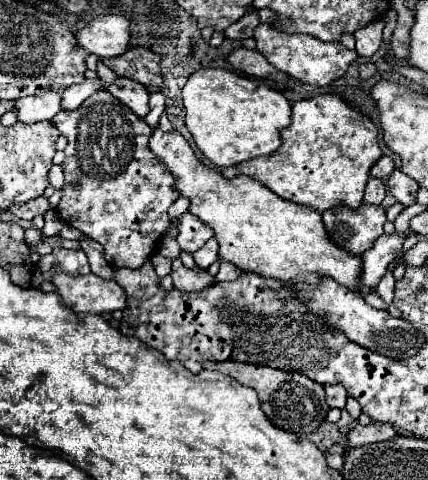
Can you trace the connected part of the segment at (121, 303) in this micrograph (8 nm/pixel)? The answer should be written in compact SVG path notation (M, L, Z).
M55 273L51 277L57 293L75 313L113 313L125 309L127 297L125 291L115 281L105 281L93 273L85 277L71 277L65 273Z

